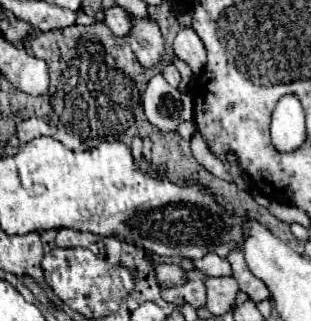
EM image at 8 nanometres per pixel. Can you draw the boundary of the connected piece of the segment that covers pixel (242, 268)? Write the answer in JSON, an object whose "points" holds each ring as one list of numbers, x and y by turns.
{"points":[[234,250,232,254,228,254,228,262,232,264,232,272,234,272,234,278,236,278,238,286,240,286,240,290,244,294,248,294,248,298,252,302,258,304,262,300,268,300,270,292,268,292,266,284,252,276,252,272,248,270,248,266,244,262,244,254,240,250]]}

